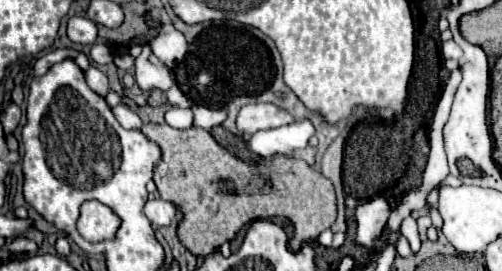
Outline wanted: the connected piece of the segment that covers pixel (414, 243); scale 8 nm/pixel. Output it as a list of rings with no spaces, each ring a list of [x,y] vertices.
[[[406,217],[402,221],[402,227],[400,227],[402,235],[408,239],[410,243],[410,249],[412,249],[412,255],[416,255],[420,251],[420,239],[418,239],[418,229],[416,229],[416,219],[414,217]]]

